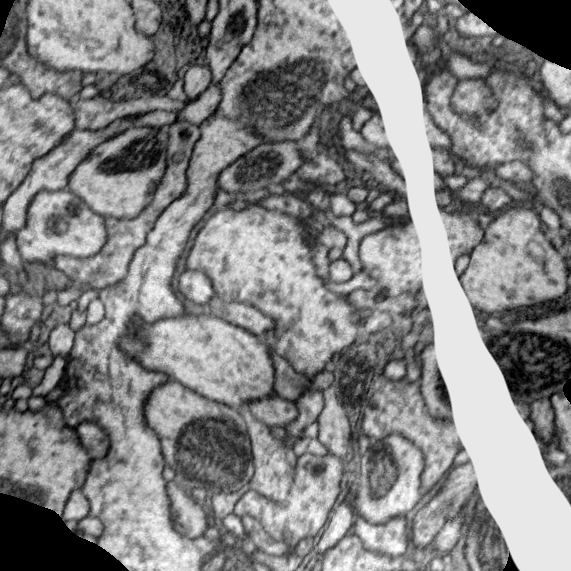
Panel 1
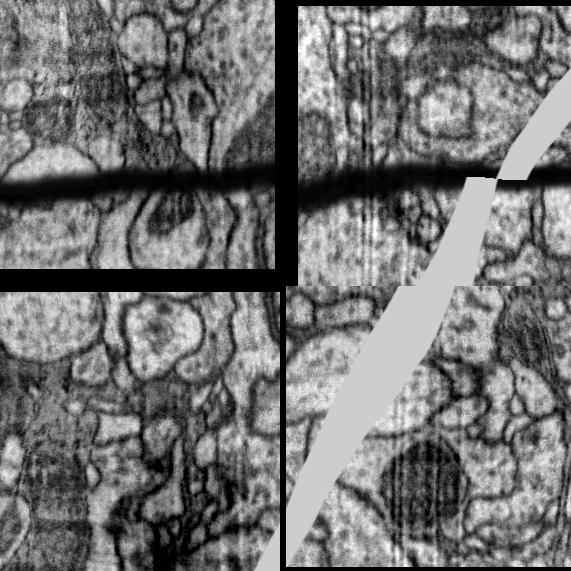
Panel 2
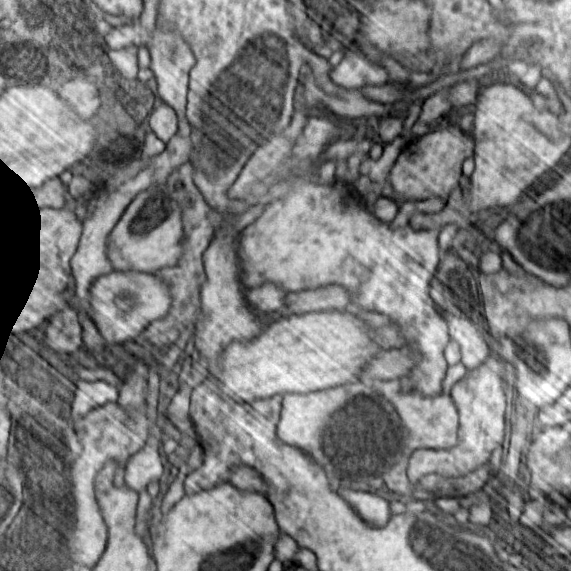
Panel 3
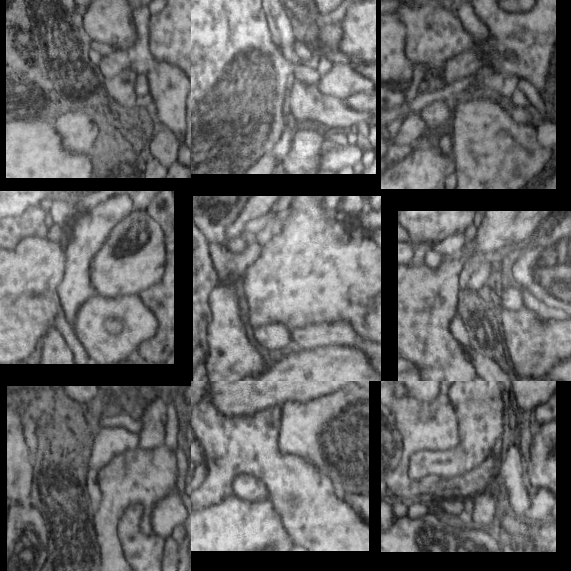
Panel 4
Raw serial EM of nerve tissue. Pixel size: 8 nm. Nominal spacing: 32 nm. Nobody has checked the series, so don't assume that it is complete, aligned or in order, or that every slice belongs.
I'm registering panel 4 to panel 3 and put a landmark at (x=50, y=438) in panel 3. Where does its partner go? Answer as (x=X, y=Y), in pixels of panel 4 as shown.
(x=73, y=487)

